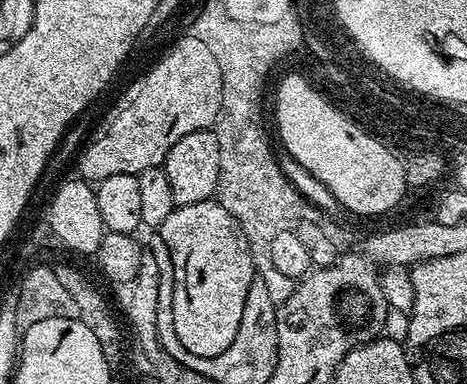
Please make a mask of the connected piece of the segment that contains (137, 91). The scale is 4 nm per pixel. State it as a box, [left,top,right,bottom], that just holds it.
[78,37,222,185]

